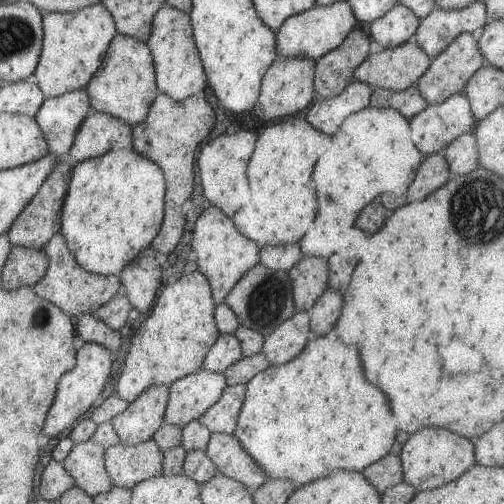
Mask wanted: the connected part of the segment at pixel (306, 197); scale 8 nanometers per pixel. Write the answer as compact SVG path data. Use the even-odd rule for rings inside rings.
M299 116L265 126L255 141L246 166L250 200L230 218L237 232L255 242L259 248L297 244L303 232L311 228L311 220L315 220L315 186L311 184L311 176L315 176L315 160L319 160L319 152L323 152L327 144L331 144L331 135L323 134Z

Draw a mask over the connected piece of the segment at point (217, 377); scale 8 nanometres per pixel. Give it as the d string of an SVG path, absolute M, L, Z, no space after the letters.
M197 369L168 386L164 422L180 429L198 419L220 399L226 387L222 373Z

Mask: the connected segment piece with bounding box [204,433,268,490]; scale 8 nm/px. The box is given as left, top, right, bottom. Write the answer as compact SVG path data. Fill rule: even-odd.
M211 433L204 453L216 466L217 472L250 490L261 486L268 479L232 434Z

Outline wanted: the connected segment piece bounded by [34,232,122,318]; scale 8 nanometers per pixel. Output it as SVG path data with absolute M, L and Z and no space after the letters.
M58 232L43 249L50 256L50 267L43 280L34 286L35 292L62 308L68 315L71 314L73 318L92 313L121 292L122 283L118 276L96 275L87 272L87 269L79 264L63 232Z

